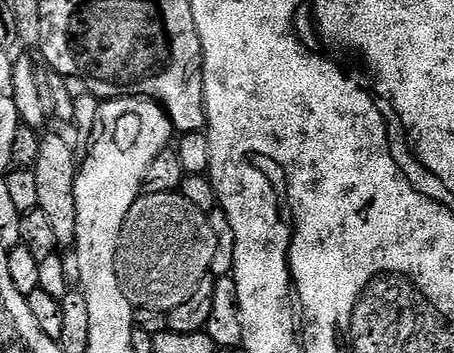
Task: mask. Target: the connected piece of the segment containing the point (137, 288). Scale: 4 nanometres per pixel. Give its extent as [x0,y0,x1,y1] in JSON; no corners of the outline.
[116,192,215,312]

